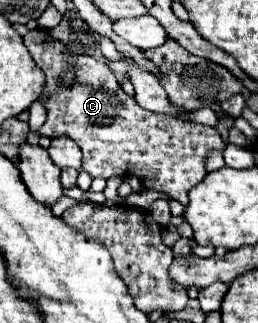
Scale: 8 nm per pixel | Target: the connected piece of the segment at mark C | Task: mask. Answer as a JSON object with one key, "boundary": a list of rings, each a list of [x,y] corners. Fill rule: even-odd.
{"boundary":[[[29,30],[23,40],[35,64],[45,72],[45,86],[37,102],[43,102],[47,120],[39,134],[49,138],[69,136],[75,140],[83,152],[83,170],[89,172],[91,178],[109,180],[115,174],[137,176],[143,188],[165,194],[167,198],[153,202],[149,212],[157,224],[169,224],[169,200],[179,200],[183,206],[189,202],[187,192],[207,174],[207,156],[225,150],[221,134],[213,126],[183,122],[167,114],[143,110],[133,96],[123,92],[105,62],[99,62],[93,56],[67,52],[65,44],[51,38],[45,30]],[[69,58],[75,58],[75,80],[71,86],[61,80],[63,70],[69,66]]]}

